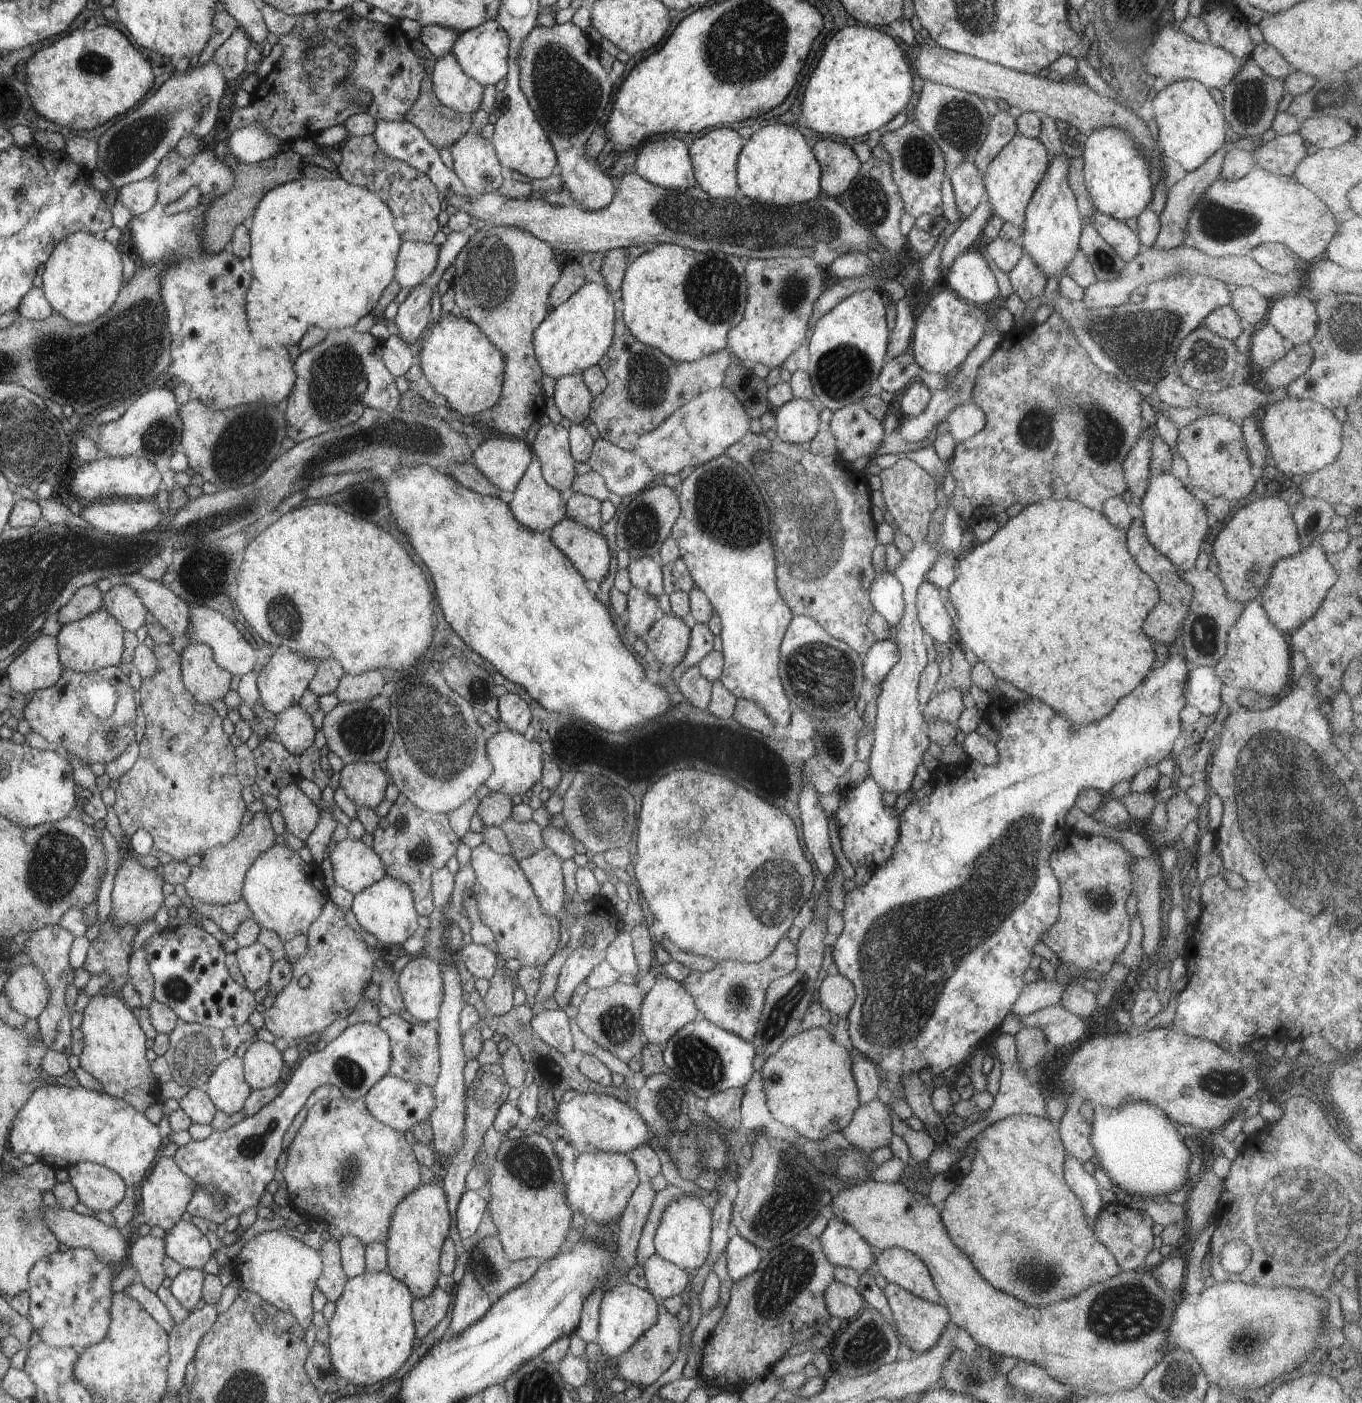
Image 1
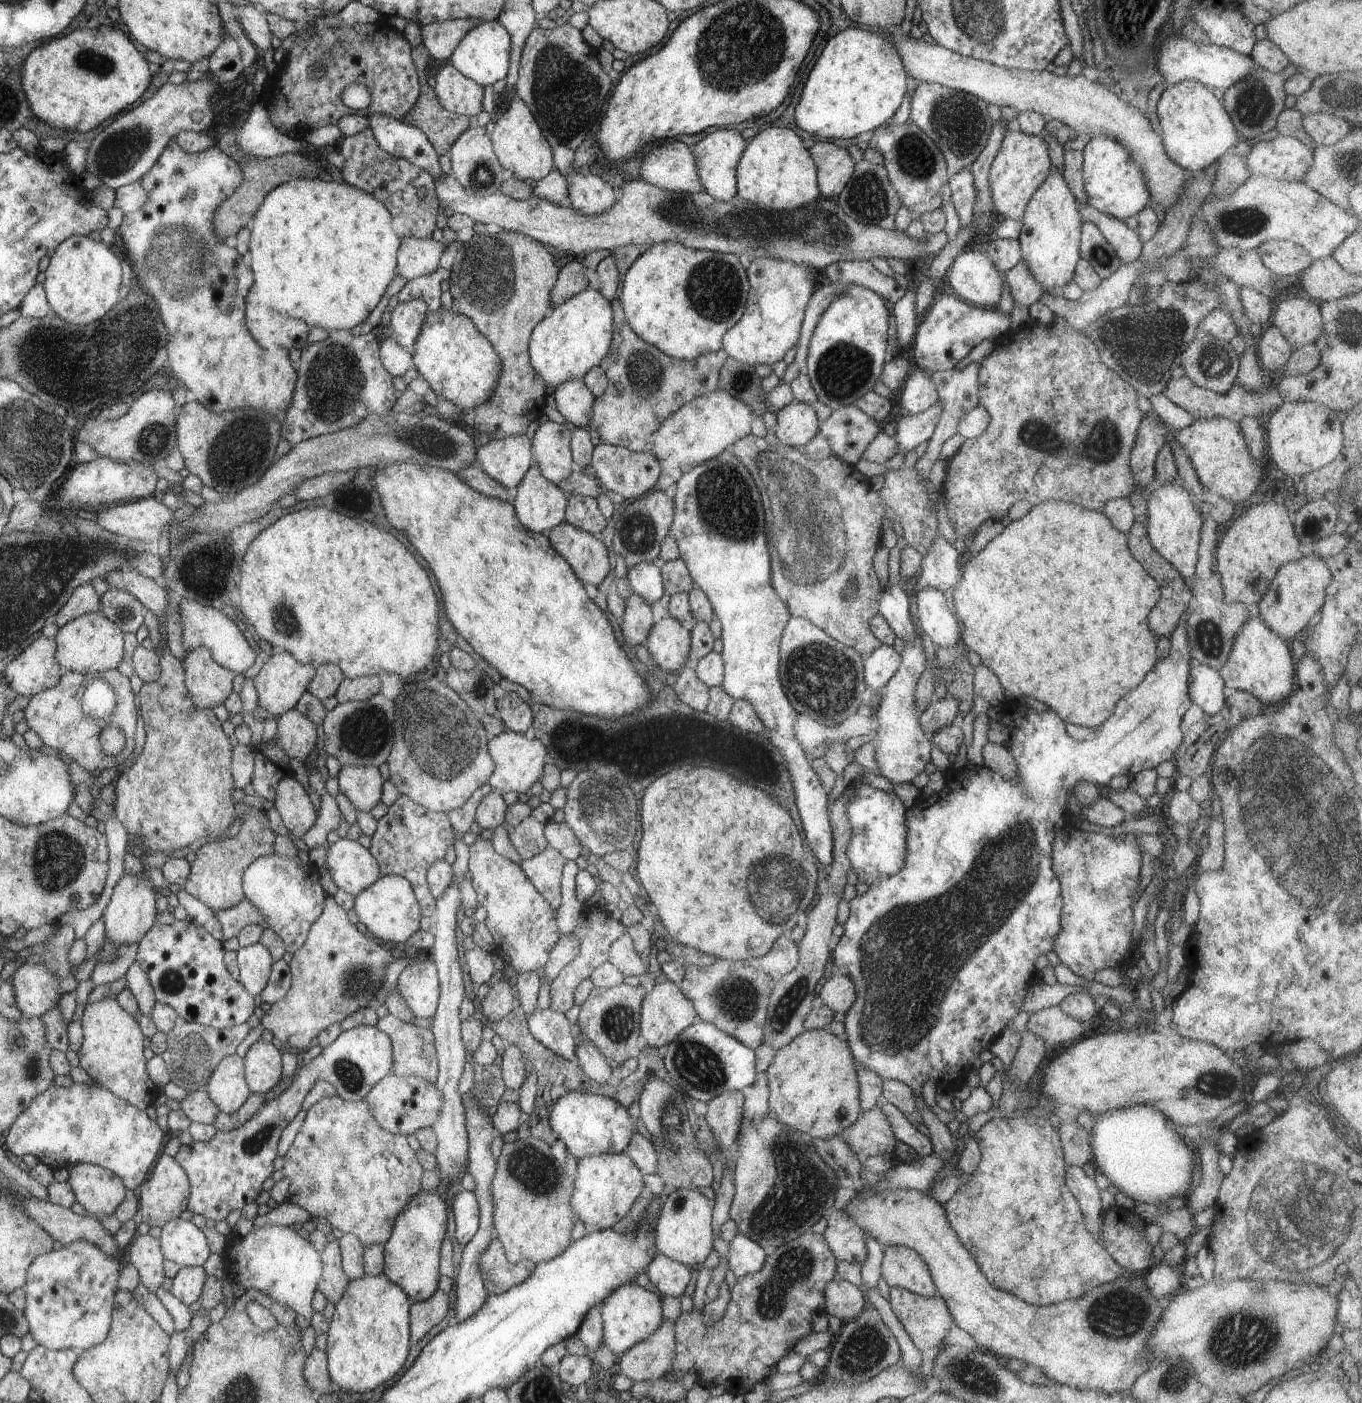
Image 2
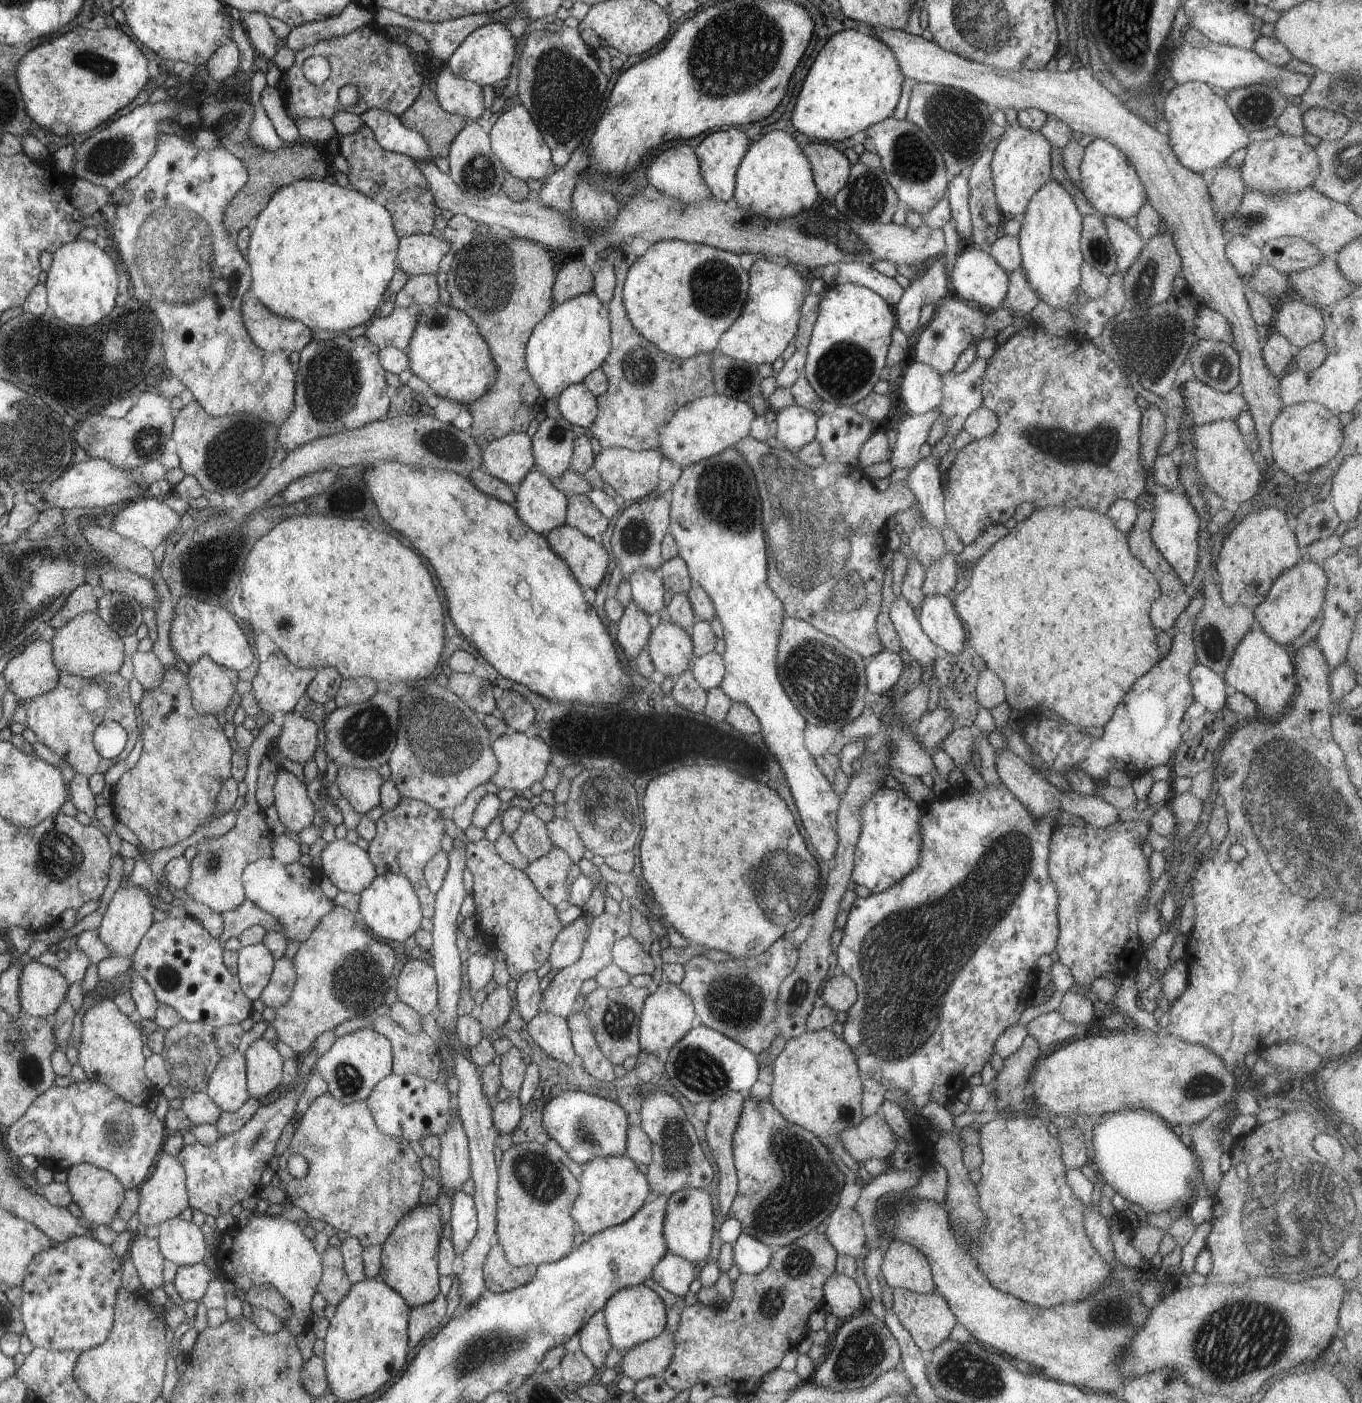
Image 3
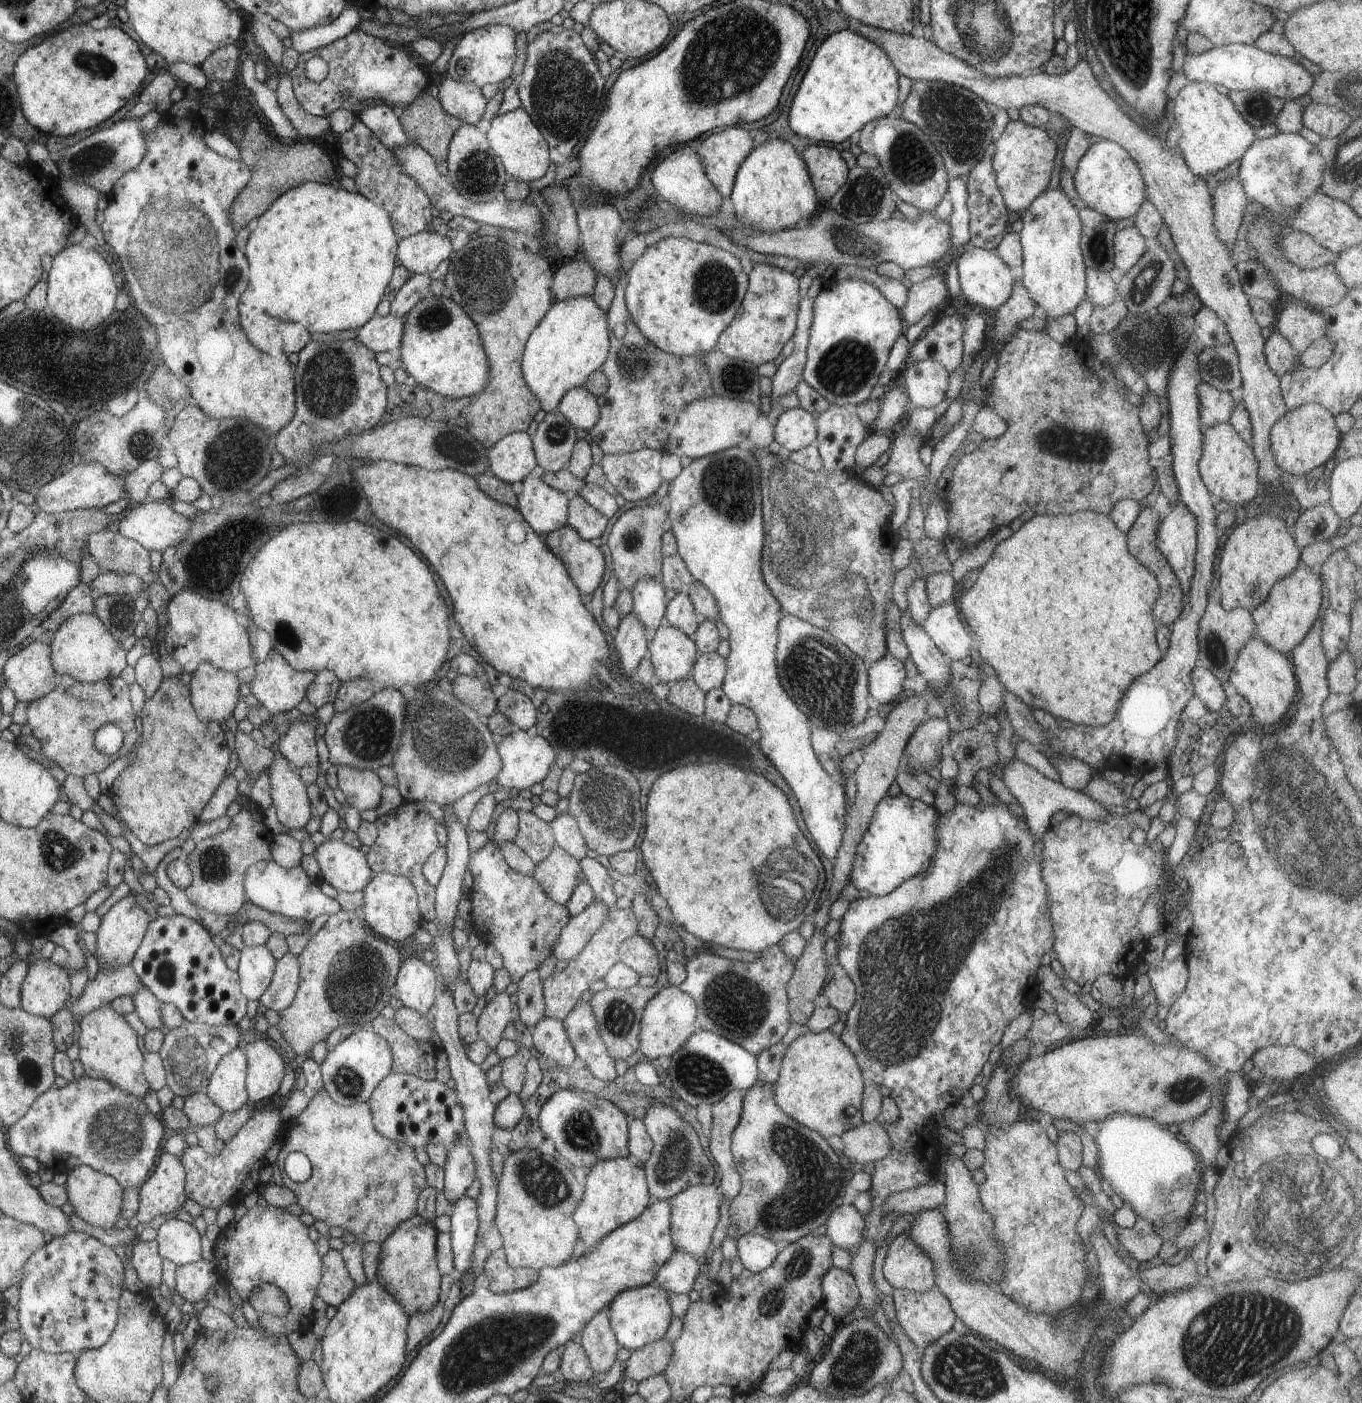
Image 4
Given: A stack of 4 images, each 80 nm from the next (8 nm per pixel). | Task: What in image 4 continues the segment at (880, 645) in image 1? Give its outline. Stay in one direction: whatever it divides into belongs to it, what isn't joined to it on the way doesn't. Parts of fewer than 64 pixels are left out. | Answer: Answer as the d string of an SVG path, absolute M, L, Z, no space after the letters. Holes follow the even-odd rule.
M886 655L868 670L869 693L880 705L895 703L901 699L902 682L906 678L904 663Z

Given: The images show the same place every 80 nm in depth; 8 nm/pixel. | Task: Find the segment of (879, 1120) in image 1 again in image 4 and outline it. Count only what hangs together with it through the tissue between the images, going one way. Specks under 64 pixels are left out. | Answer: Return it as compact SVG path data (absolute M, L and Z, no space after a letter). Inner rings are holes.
M879 1120L862 1123L842 1136L842 1152L851 1163L870 1164L884 1158L891 1149L889 1134Z

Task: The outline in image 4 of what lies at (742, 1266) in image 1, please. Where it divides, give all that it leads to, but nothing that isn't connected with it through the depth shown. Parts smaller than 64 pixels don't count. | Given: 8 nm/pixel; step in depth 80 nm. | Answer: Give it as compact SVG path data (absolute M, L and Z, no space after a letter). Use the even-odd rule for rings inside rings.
M746 1233L736 1237L740 1258L745 1269L757 1273L766 1270L773 1262L782 1246L758 1233Z

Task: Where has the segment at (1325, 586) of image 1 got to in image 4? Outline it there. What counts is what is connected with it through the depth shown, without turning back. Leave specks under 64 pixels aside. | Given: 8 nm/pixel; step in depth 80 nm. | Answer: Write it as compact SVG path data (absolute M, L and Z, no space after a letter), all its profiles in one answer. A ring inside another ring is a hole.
M1302 564L1298 565L1292 574L1276 582L1265 601L1251 612L1257 626L1256 637L1264 644L1289 656L1294 648L1304 640L1317 620L1316 616L1322 604L1321 586L1319 572Z

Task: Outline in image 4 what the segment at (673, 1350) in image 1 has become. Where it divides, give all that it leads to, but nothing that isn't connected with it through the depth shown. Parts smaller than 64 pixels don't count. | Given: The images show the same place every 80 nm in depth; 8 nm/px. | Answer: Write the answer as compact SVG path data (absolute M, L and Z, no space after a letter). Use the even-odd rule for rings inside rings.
M664 1339L631 1351L630 1358L624 1363L624 1378L640 1382L654 1375L662 1375L670 1362L672 1351L673 1344Z

